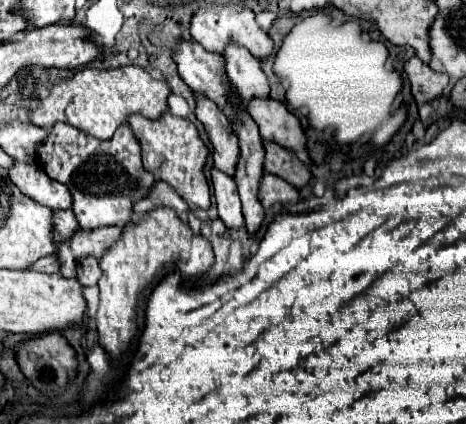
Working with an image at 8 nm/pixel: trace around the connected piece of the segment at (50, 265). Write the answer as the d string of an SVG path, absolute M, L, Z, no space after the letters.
M45 256L33 268L39 272L45 272L45 274L59 274L59 260L57 260L57 256Z

